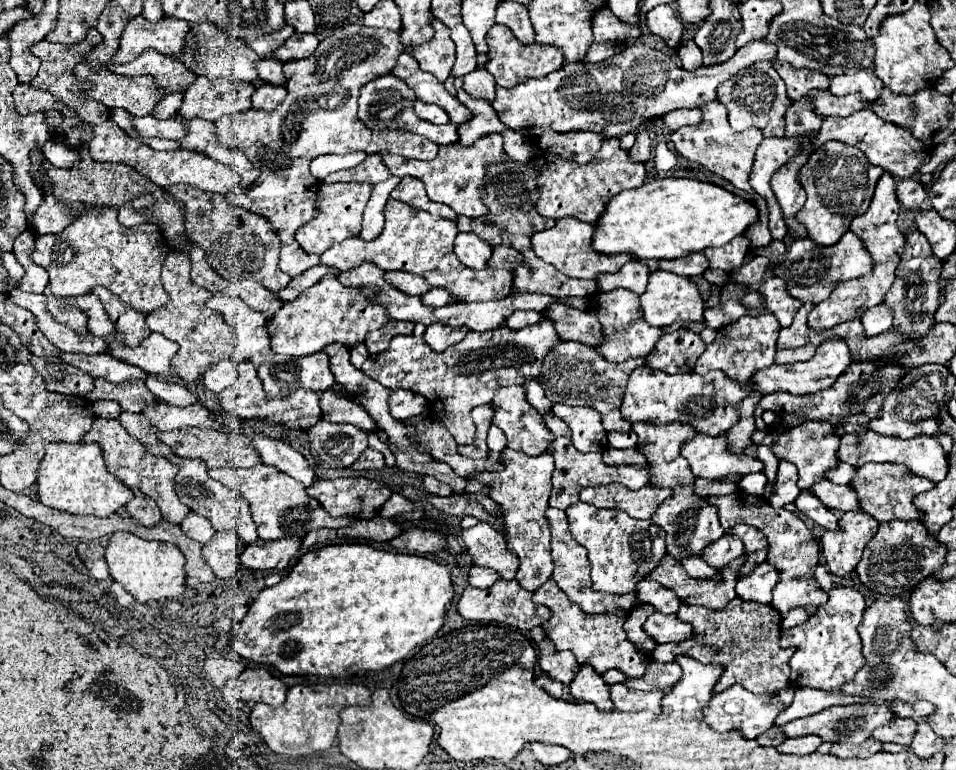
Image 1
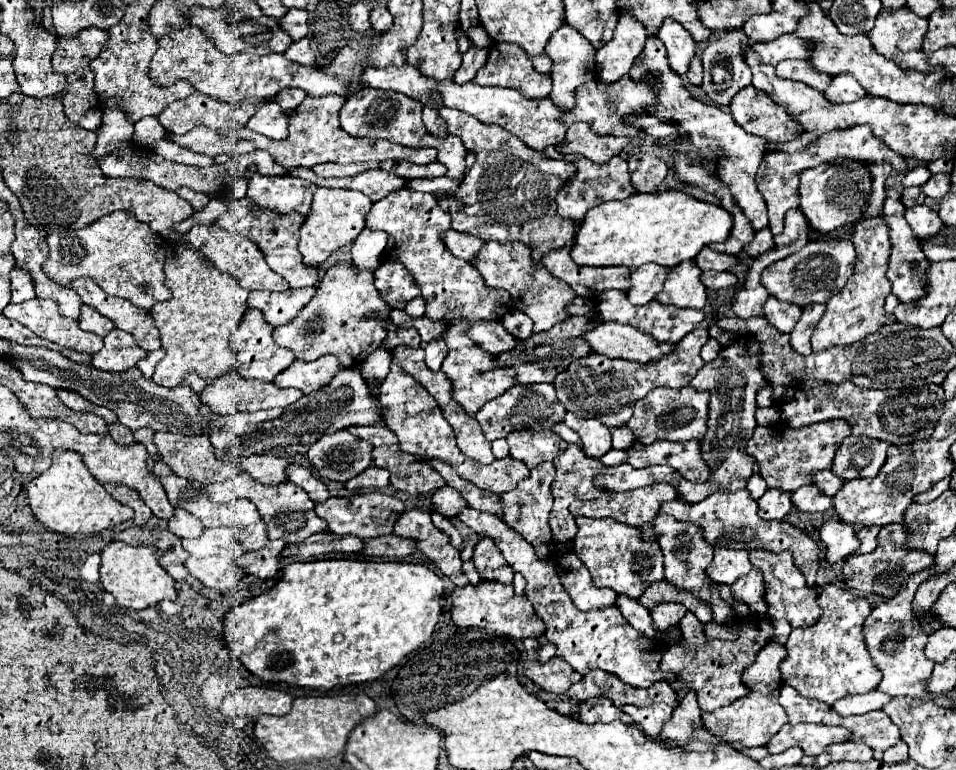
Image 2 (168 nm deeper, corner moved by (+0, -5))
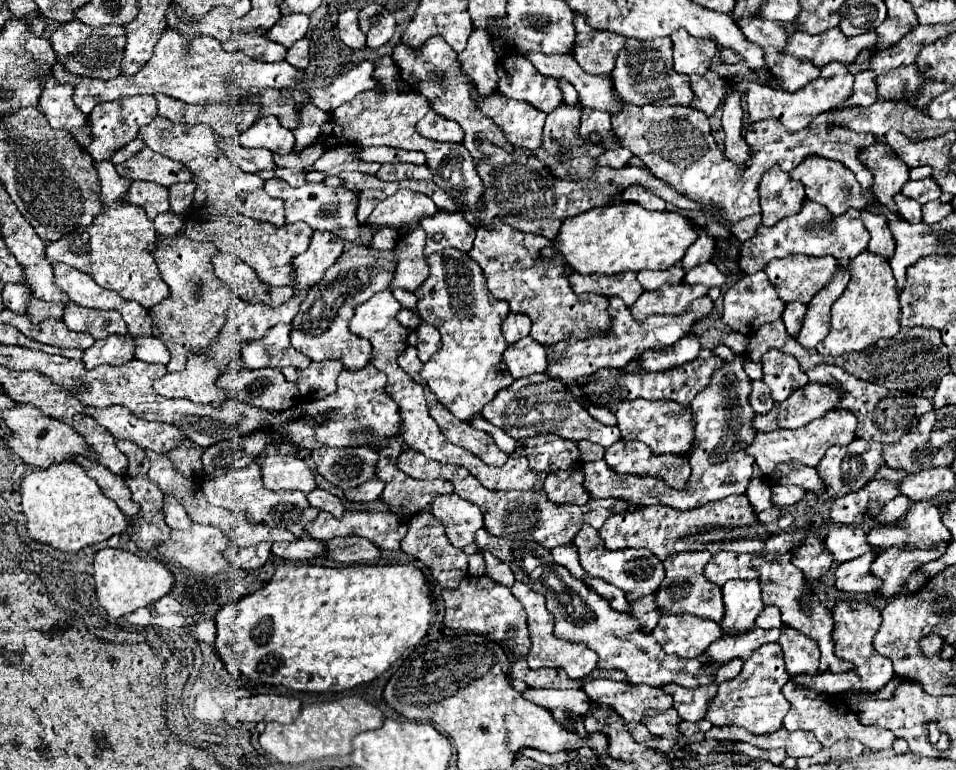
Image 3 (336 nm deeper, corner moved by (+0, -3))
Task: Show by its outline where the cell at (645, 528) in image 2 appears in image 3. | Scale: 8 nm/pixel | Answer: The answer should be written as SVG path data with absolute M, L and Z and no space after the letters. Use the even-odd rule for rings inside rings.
M746 494L728 496L716 504L704 504L704 508L694 508L692 512L676 512L676 508L664 508L656 504L638 512L614 514L600 528L600 538L604 540L608 550L644 546L652 550L652 554L656 554L660 560L684 550L708 550L712 554L720 550L760 552L764 550L768 536L768 528L756 520Z

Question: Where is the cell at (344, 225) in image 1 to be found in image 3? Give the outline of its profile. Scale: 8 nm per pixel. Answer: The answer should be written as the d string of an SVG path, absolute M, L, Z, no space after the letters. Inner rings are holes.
M314 232L310 238L310 246L304 254L292 260L296 270L296 284L294 288L310 288L318 284L324 272L336 262L336 258L344 250L344 240L332 232Z

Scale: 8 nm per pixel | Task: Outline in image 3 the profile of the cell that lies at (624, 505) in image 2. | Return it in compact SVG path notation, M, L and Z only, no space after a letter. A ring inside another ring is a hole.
M408 448L408 450L404 450L400 454L398 464L408 476L418 478L418 480L434 480L434 478L450 480L454 484L454 492L462 500L468 500L468 502L476 504L482 510L484 526L494 536L508 538L508 540L534 540L534 542L538 542L540 546L544 546L548 550L552 550L552 548L556 548L560 544L570 544L582 524L590 524L594 528L600 528L604 524L604 520L608 516L616 514L616 512L640 510L640 508L632 508L632 504L624 504L624 500L612 500L612 498L590 500L584 506L574 506L574 504L560 504L558 506L558 504L552 504L542 490L540 492L534 492L534 490L528 490L528 492L488 490L466 468L428 460L422 452L412 450L412 448Z

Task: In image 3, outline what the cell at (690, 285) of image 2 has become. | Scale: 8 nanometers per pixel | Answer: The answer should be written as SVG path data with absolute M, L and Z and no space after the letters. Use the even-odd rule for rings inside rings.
M696 226L696 228L698 228L698 240L688 248L686 256L682 258L682 268L684 268L684 272L688 272L688 270L692 270L694 266L706 262L706 260L710 258L712 250L716 248L716 240L714 240L712 236L708 236L700 226Z

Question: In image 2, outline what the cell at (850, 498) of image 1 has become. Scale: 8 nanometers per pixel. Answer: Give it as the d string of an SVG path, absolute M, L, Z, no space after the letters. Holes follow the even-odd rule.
M812 484L792 490L790 500L802 512L824 512L824 510L832 508L830 498L820 494L820 490L816 490L816 486L812 486Z

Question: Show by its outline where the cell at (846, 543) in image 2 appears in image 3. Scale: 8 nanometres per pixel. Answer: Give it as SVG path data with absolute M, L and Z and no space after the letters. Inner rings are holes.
M832 526L824 544L838 564L858 558L864 552L872 550L872 546L866 542L864 530L852 526Z

